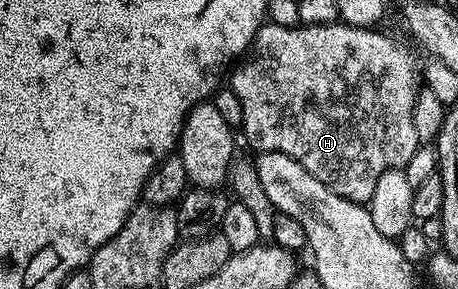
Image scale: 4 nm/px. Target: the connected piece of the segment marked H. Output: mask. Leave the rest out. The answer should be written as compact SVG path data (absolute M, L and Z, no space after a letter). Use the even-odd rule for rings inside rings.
M268 21L252 40L252 46L240 65L241 67L232 75L230 86L234 93L238 93L238 101L242 101L242 119L244 121L242 134L248 138L249 145L254 149L253 152L277 151L286 153L286 157L294 157L294 161L298 161L302 165L302 169L306 169L314 177L318 177L318 181L322 181L322 185L326 185L334 193L346 197L351 203L367 204L371 194L374 193L374 185L378 181L378 177L388 170L404 169L410 159L414 157L417 148L421 146L418 136L414 134L414 101L416 94L422 90L421 68L416 68L415 57L398 40L383 35L380 29L352 27L349 23L339 21L317 27L299 25L286 28Z

